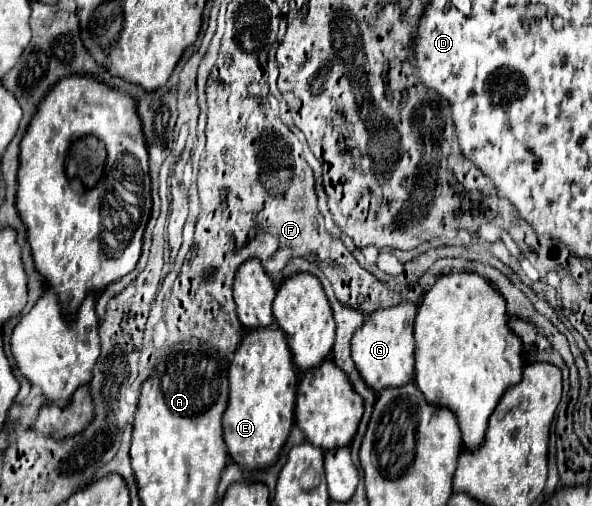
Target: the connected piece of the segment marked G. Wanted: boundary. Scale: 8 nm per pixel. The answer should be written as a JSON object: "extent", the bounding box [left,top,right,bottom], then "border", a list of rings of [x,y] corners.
{"extent":[352,303,416,391],"border":[[[400,303],[388,309],[378,309],[370,315],[370,319],[354,333],[352,337],[352,359],[362,375],[364,383],[382,391],[386,387],[402,387],[402,383],[410,383],[414,379],[414,317],[416,303]]]}

